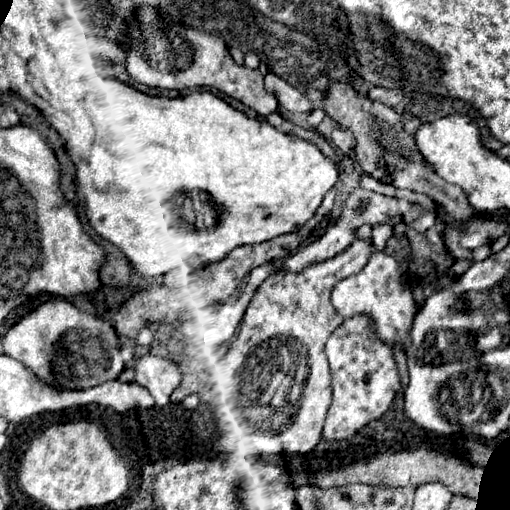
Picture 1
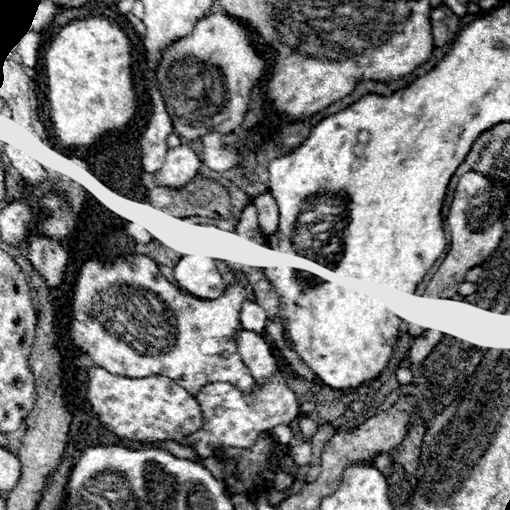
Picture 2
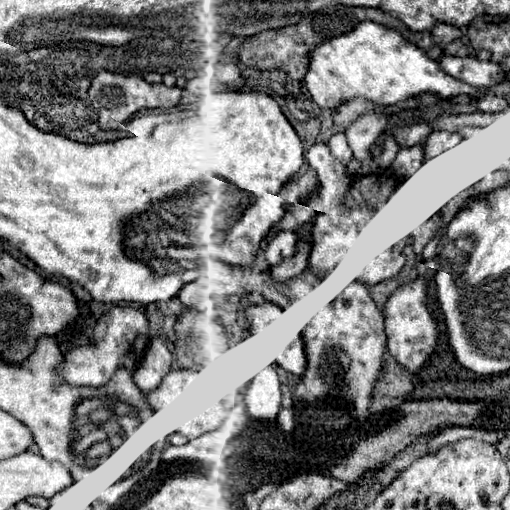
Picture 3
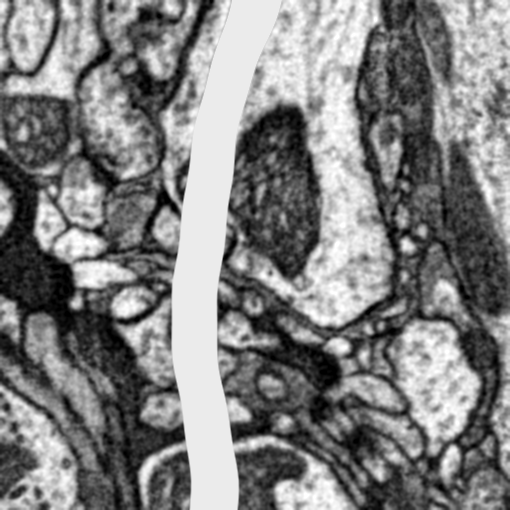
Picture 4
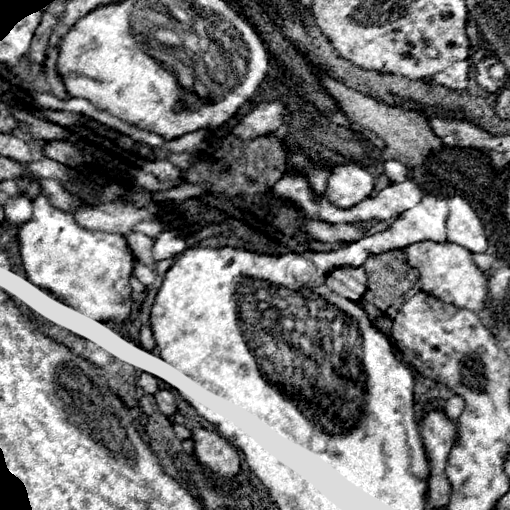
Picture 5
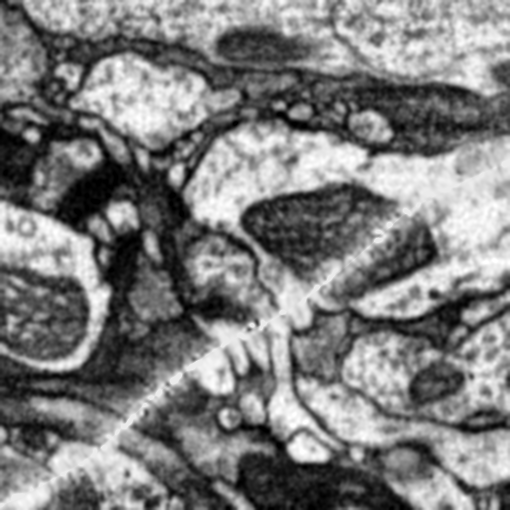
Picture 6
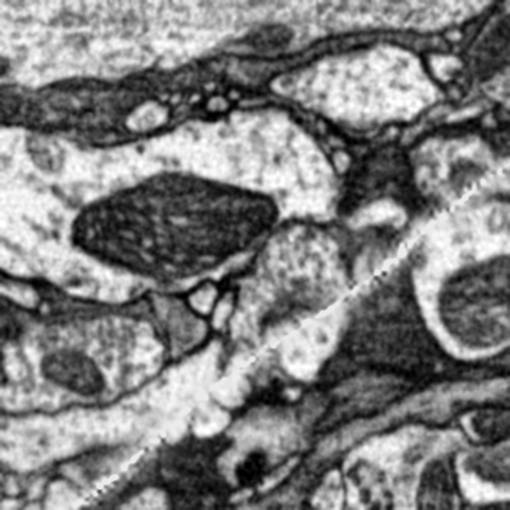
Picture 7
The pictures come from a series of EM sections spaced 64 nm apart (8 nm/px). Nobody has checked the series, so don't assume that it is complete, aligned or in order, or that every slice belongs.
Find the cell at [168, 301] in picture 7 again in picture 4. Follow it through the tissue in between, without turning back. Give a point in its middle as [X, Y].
[126, 218]

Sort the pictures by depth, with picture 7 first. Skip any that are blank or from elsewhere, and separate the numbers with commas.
7, 6, 5, 4, 3, 2, 1

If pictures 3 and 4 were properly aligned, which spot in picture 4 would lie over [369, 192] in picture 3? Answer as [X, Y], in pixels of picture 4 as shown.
[311, 395]

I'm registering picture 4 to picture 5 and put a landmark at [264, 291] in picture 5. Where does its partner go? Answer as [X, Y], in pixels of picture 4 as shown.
[283, 260]

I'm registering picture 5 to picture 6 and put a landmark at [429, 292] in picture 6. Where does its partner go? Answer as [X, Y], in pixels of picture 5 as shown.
[396, 409]

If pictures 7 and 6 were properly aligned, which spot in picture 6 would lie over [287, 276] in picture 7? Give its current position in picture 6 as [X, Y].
[229, 283]

